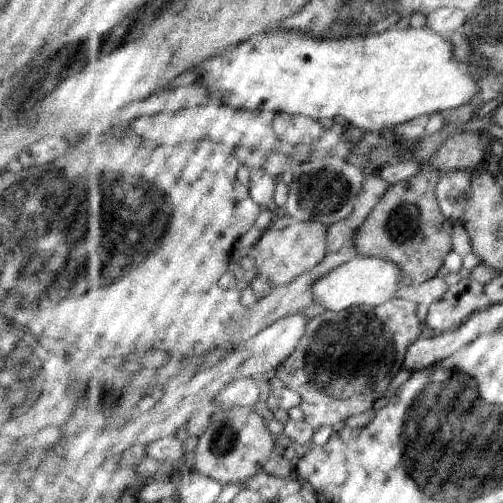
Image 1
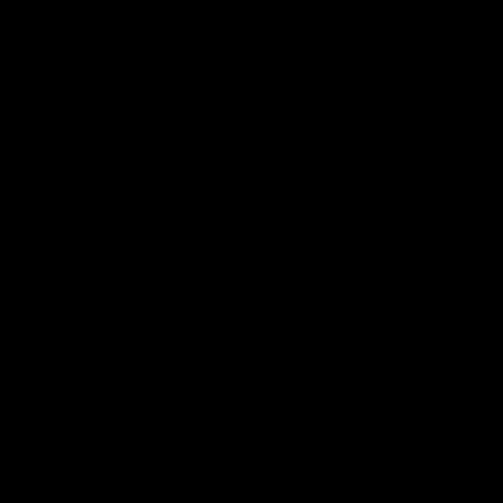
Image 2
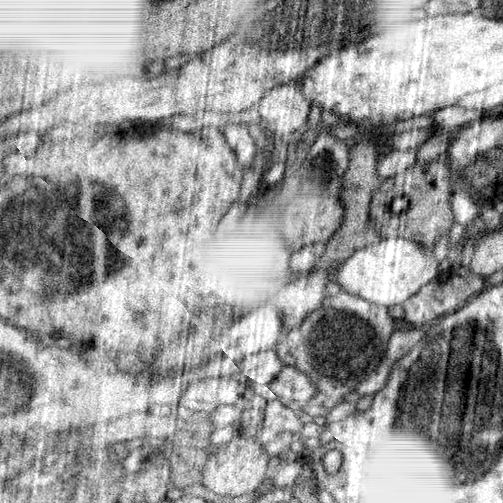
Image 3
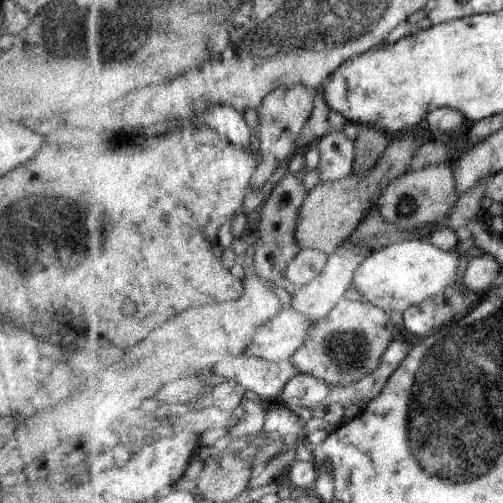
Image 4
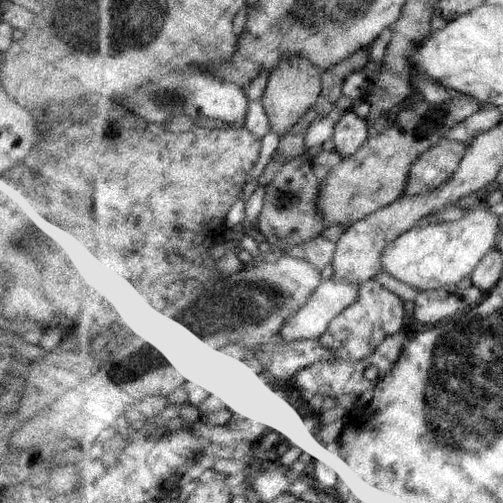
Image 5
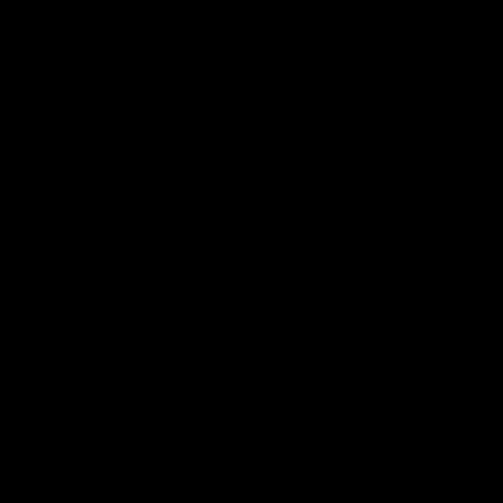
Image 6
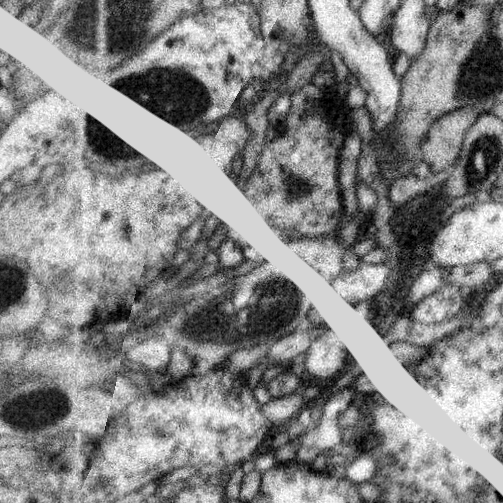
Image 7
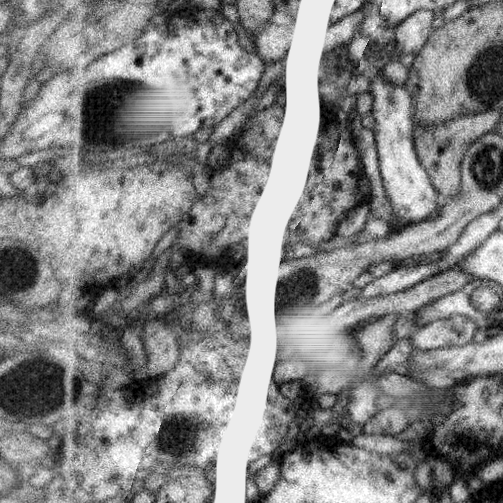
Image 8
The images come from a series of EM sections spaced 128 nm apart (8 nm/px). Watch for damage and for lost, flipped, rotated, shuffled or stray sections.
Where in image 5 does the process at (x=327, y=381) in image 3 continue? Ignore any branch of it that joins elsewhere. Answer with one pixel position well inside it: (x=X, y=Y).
(x=357, y=333)

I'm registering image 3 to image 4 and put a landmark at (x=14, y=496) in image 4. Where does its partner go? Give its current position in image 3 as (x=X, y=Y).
(x=20, y=502)

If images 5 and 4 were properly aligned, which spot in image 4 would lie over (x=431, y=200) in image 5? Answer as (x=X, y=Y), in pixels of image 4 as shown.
(x=413, y=219)

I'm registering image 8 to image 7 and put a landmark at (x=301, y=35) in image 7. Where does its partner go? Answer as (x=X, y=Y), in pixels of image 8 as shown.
(x=268, y=63)

